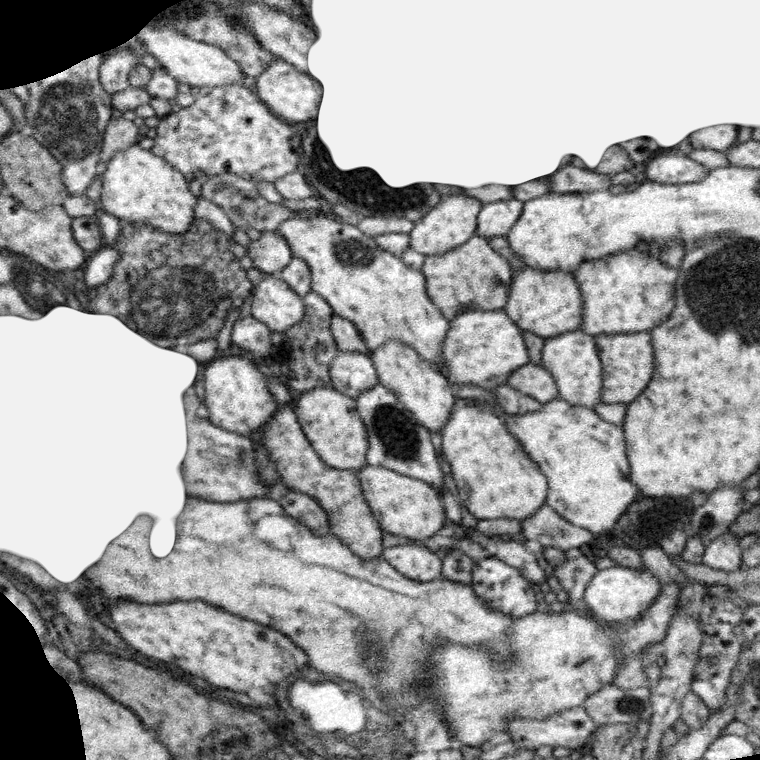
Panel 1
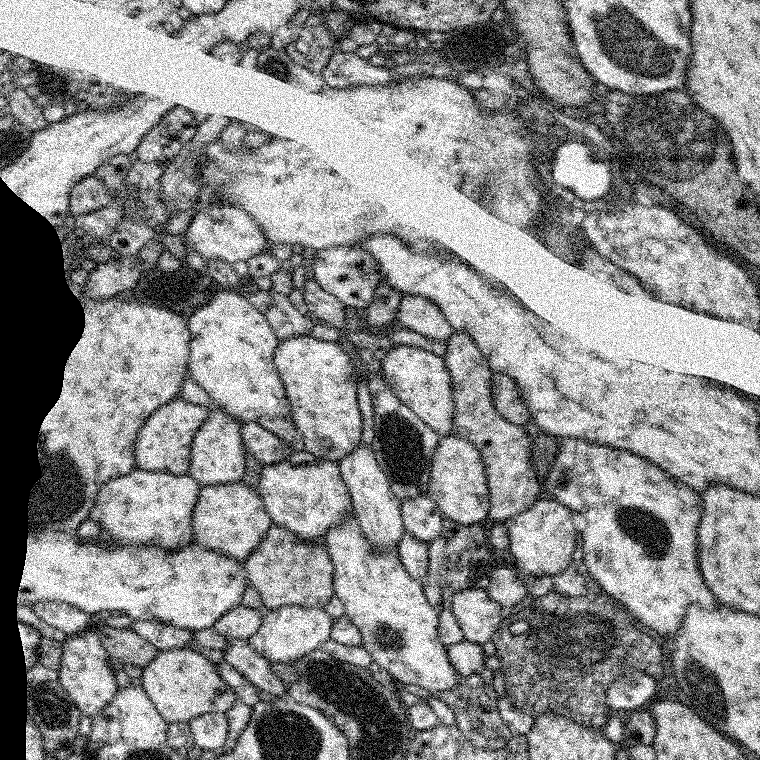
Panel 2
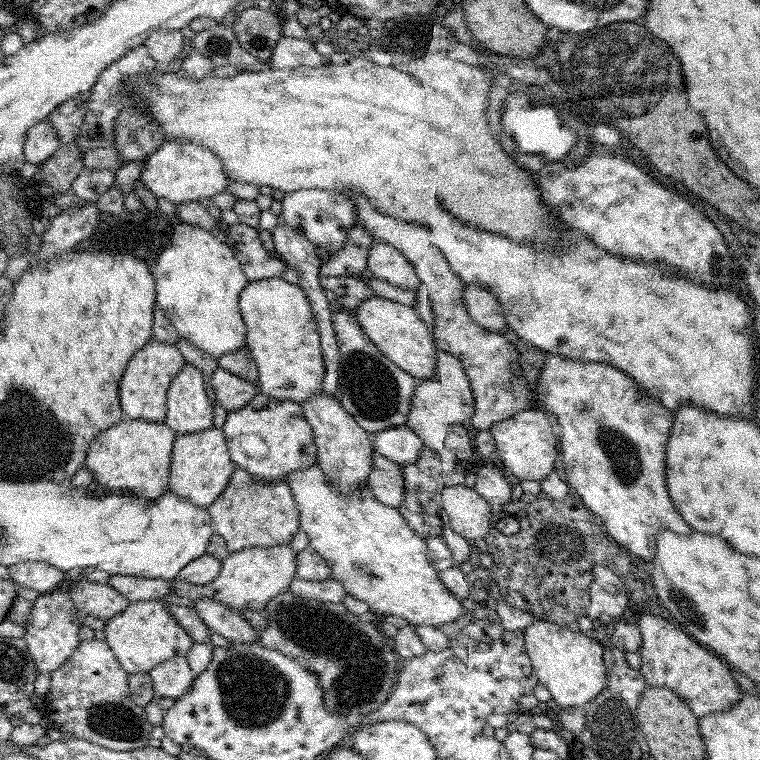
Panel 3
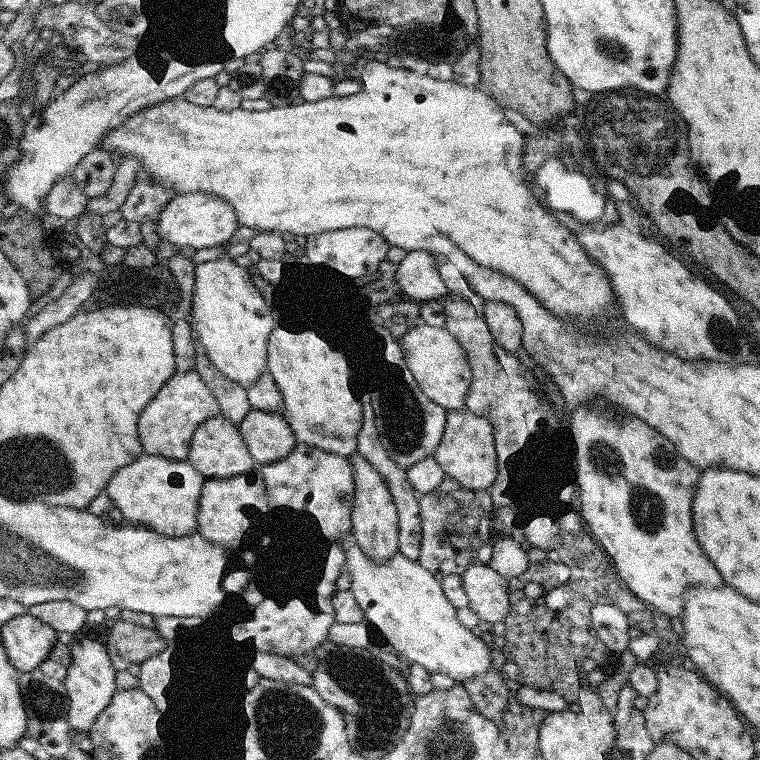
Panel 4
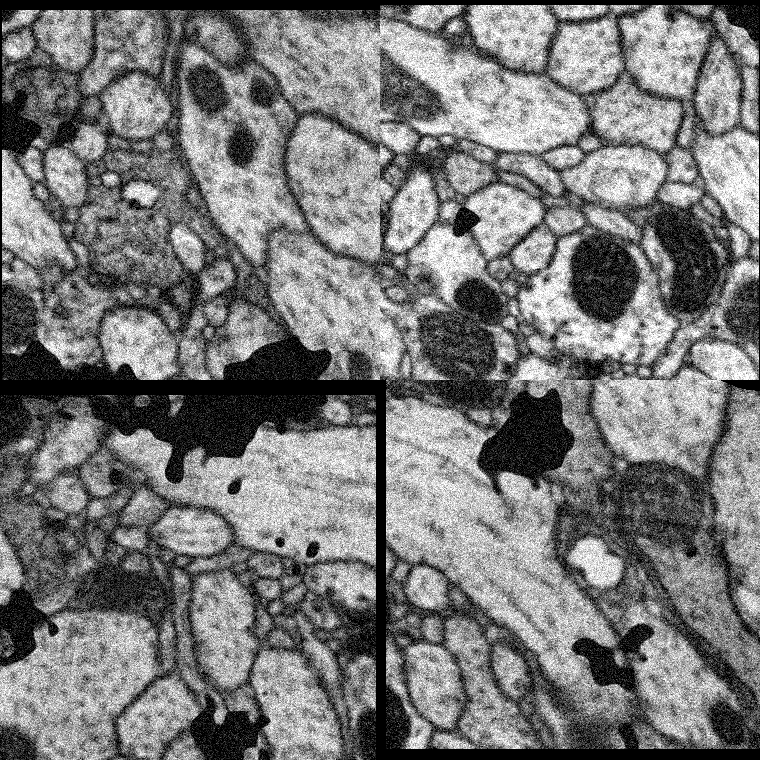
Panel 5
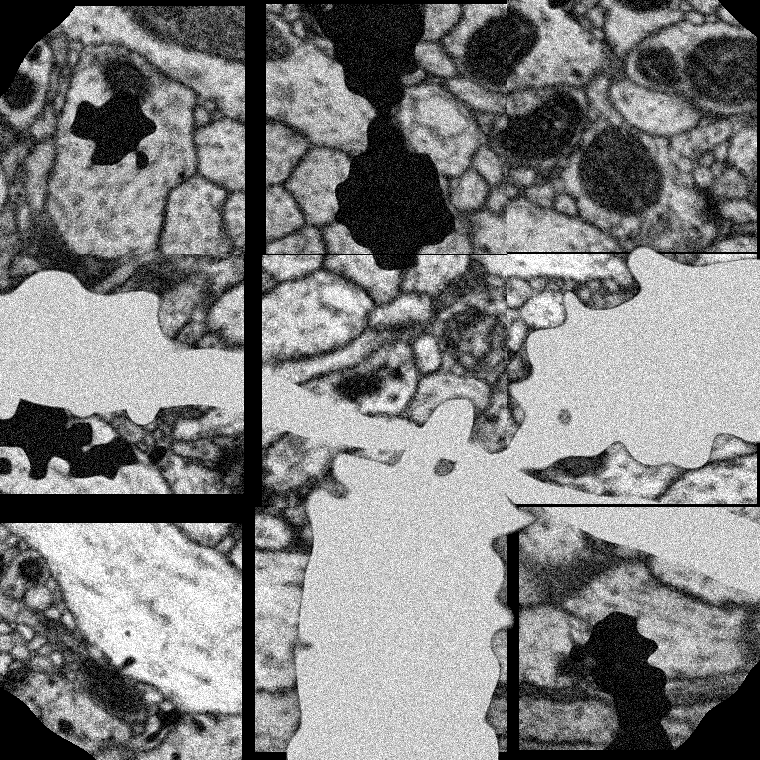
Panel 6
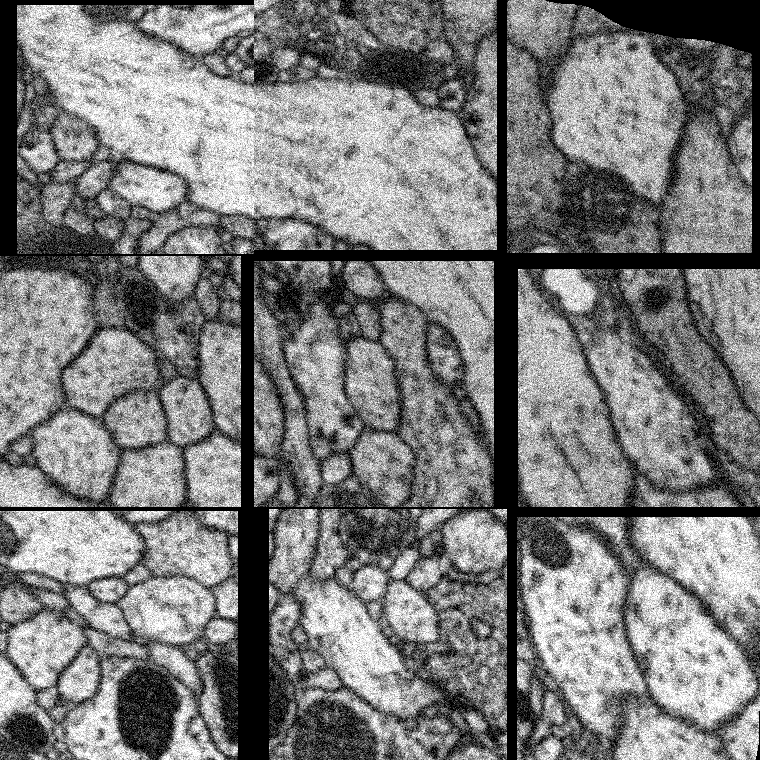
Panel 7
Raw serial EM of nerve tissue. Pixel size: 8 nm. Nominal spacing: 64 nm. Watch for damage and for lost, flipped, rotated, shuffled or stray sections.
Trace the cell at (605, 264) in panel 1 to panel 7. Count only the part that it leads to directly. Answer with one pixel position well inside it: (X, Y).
(77, 450)

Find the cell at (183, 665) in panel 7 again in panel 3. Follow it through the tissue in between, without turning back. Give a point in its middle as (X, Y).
(220, 619)

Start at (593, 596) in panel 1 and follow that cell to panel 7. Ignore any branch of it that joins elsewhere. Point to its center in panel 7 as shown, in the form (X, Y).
(157, 190)

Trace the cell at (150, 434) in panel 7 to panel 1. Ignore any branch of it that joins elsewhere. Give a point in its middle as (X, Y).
(570, 358)

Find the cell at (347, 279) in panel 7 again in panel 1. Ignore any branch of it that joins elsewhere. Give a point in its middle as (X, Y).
(418, 563)

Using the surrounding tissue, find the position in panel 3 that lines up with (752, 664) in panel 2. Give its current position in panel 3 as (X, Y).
(725, 579)

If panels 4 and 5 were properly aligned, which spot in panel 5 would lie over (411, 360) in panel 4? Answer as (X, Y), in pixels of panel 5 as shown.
(404, 672)

